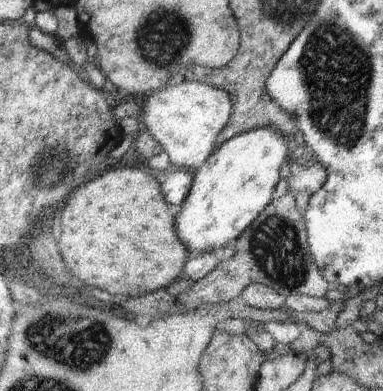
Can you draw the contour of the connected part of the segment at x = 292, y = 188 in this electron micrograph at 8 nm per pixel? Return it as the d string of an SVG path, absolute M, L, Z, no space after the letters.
M293 160L290 162L290 166L291 174L286 179L289 183L288 193L293 196L301 191L313 195L317 190L321 190L321 186L326 182L327 170L323 164L314 162L301 165Z

